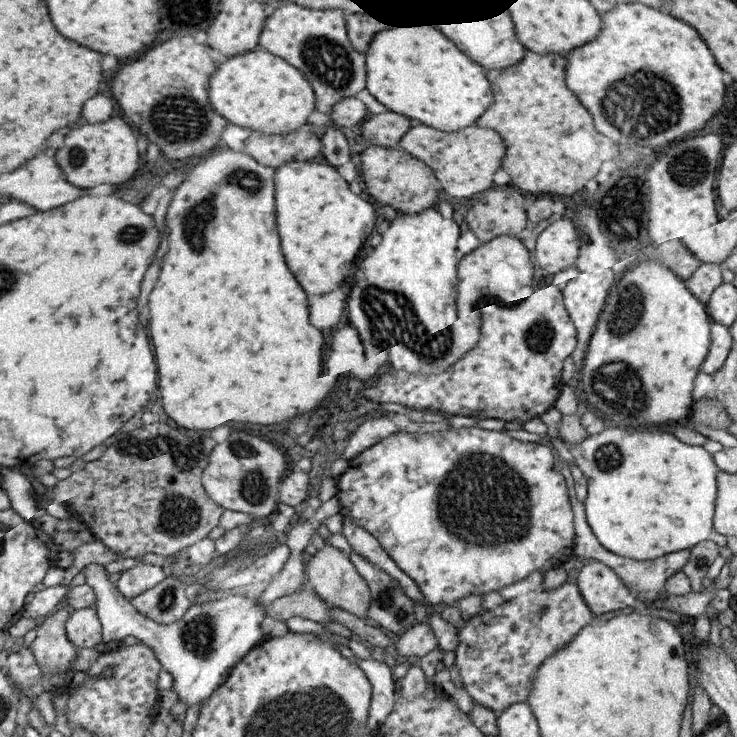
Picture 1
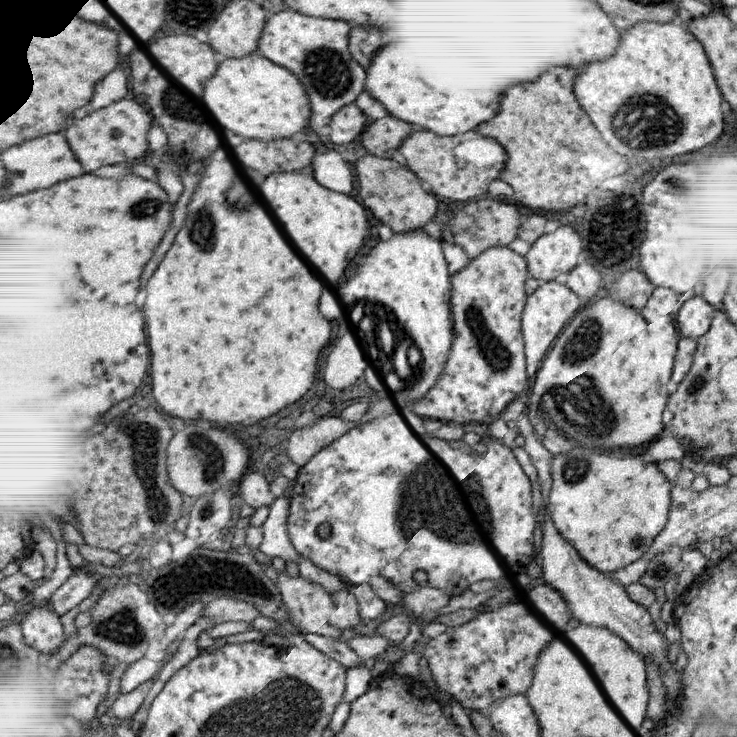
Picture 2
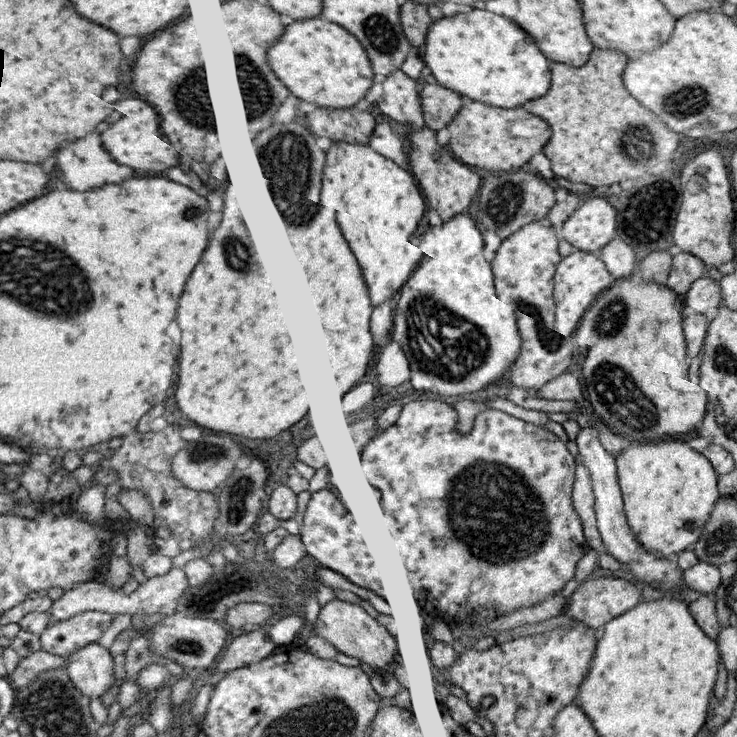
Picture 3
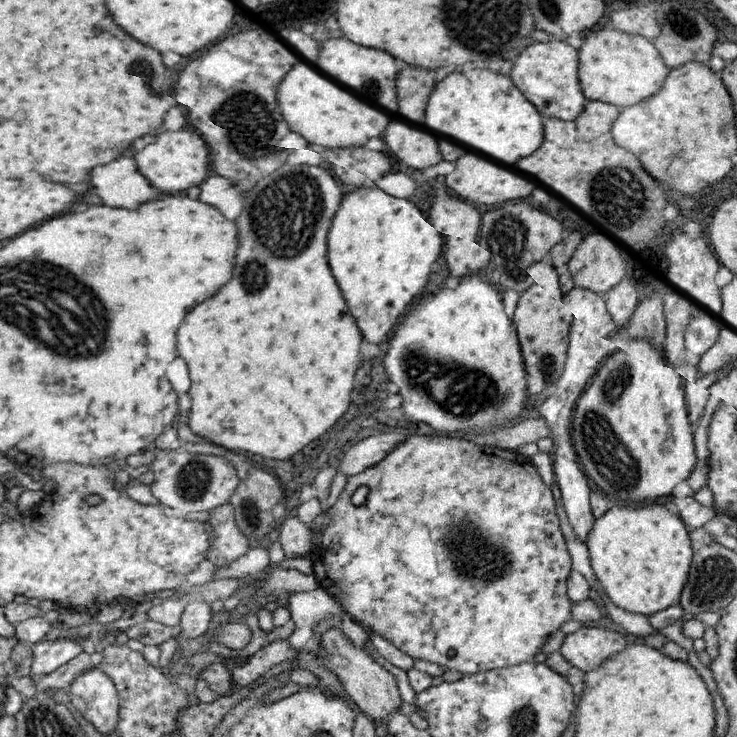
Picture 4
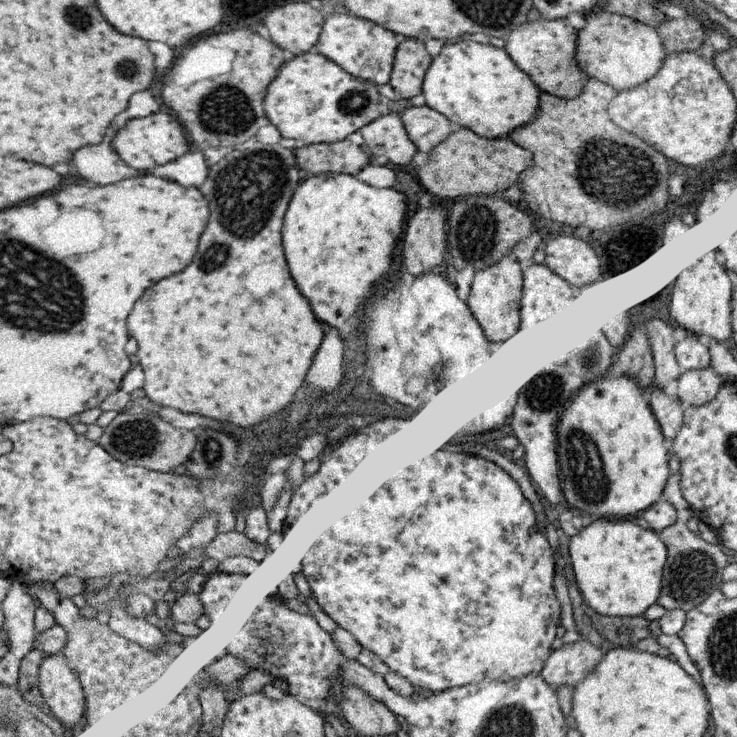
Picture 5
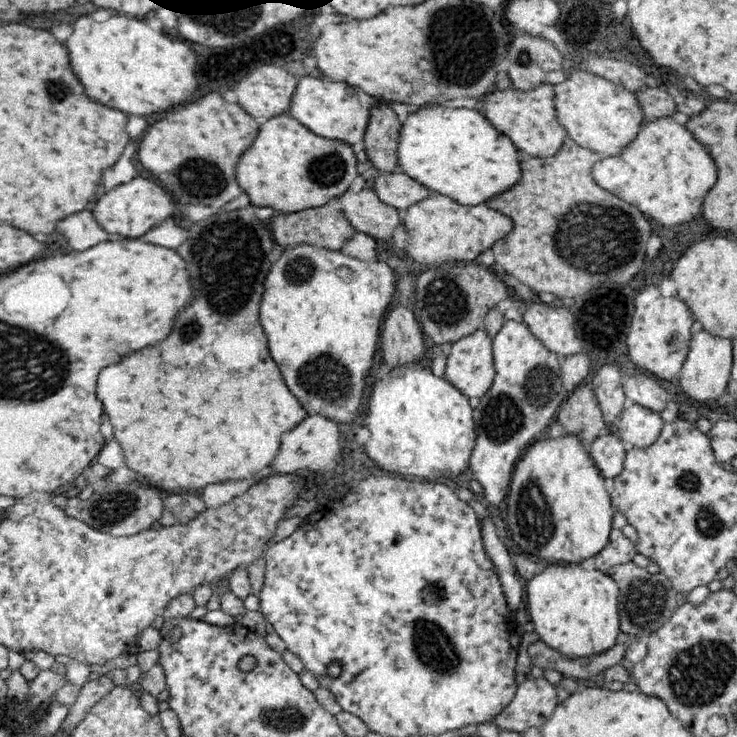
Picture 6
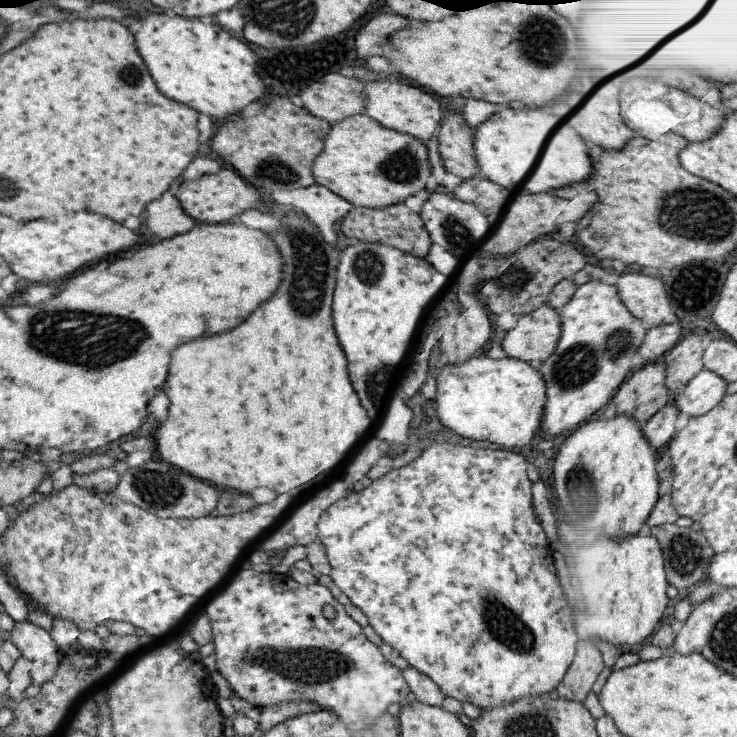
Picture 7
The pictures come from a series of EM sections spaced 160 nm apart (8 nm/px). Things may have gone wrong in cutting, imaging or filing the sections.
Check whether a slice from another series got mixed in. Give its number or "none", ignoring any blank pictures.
none

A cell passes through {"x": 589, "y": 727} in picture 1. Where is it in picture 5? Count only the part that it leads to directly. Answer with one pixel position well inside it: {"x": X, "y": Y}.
{"x": 636, "y": 716}

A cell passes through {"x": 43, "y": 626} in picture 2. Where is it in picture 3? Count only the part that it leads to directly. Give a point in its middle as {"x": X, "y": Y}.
{"x": 91, "y": 668}

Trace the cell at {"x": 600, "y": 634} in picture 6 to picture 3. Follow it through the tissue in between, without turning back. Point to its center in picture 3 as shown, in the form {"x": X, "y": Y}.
{"x": 668, "y": 489}

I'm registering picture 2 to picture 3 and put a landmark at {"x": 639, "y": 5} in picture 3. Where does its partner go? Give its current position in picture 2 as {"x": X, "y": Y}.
{"x": 604, "y": 32}

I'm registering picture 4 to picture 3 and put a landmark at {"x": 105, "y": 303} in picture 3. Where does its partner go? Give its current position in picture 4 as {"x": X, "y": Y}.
{"x": 105, "y": 321}

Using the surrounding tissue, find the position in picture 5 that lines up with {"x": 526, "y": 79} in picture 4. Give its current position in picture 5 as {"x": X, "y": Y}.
{"x": 512, "y": 42}

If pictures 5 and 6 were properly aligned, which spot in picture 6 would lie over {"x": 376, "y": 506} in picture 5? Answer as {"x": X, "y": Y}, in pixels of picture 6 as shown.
{"x": 330, "y": 541}

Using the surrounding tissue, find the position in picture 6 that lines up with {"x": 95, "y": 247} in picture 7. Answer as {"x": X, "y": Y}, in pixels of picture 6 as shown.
{"x": 25, "y": 265}

